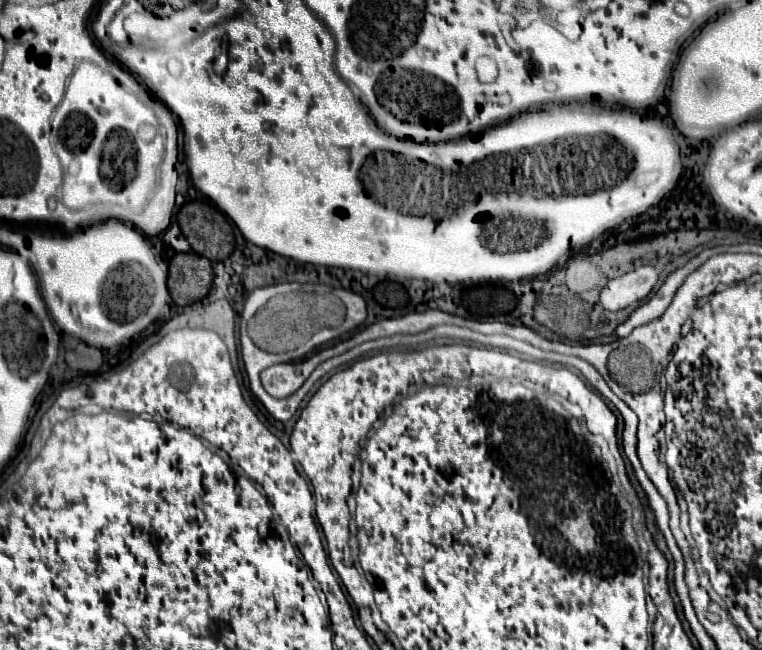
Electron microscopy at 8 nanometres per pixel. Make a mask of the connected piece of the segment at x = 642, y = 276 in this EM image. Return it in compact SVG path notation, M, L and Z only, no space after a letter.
M647 265L633 269L621 277L609 279L599 293L599 305L607 311L619 311L627 305L633 305L635 301L641 301L649 295L657 283L657 277L657 269Z

